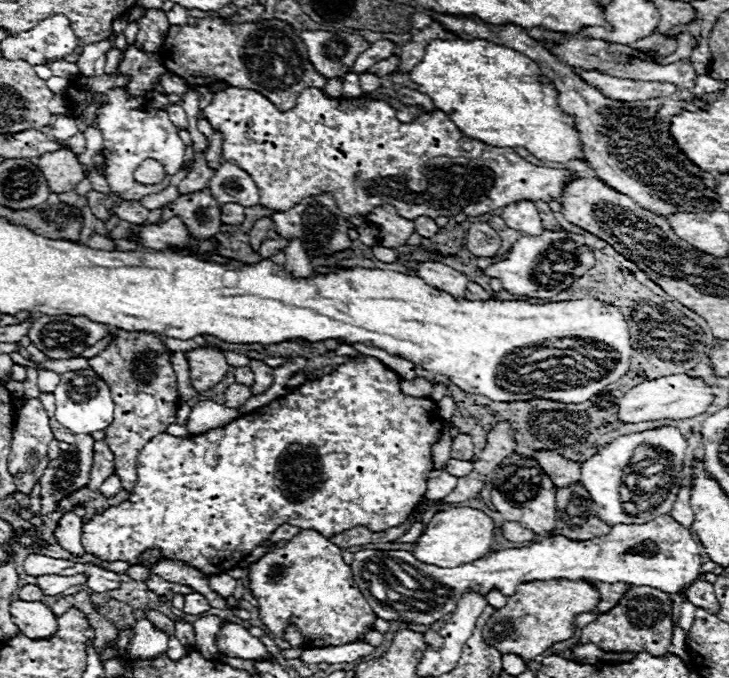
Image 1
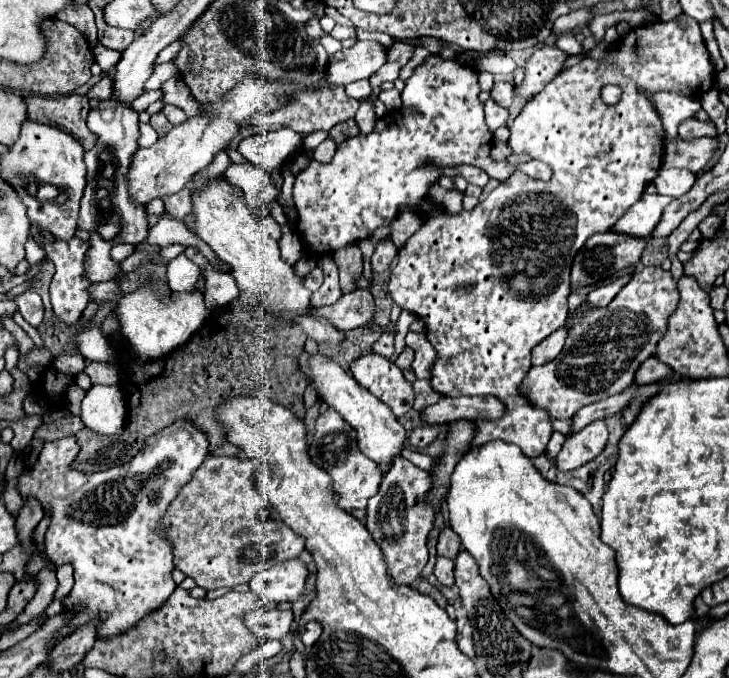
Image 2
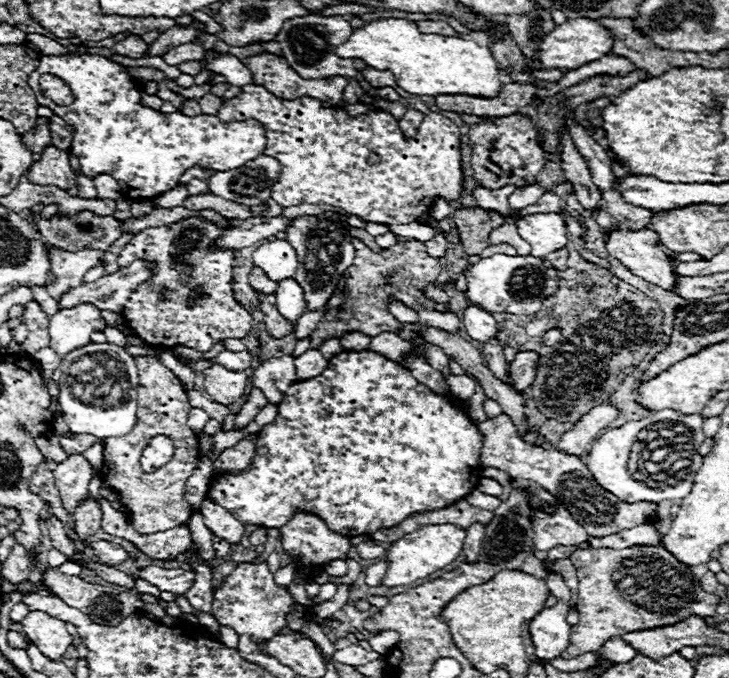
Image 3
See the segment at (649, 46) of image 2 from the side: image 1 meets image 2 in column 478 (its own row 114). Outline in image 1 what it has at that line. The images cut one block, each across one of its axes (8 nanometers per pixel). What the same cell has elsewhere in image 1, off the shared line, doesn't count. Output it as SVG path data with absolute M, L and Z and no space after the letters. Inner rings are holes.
M226 88L212 96L212 102L202 110L210 126L222 132L222 158L234 162L256 180L260 188L260 204L264 208L284 212L300 204L308 196L330 192L336 206L346 216L368 216L380 204L392 204L402 218L414 220L416 216L480 216L496 208L504 208L516 200L558 200L564 180L576 174L568 170L554 170L534 166L520 158L514 148L492 148L478 140L460 134L456 124L442 112L422 112L414 122L398 122L394 108L384 100L368 98L328 98L318 88L304 88L292 110L278 110L266 96L246 88ZM444 158L466 158L468 172L446 172Z

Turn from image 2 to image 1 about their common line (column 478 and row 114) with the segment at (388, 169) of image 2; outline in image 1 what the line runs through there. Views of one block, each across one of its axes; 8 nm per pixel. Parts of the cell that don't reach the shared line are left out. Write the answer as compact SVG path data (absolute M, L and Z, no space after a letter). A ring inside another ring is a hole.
M118 88L118 90L108 90L106 96L98 102L98 104L92 104L86 112L86 124L90 126L92 120L94 120L94 110L102 104L102 102L108 102L108 106L102 108L100 116L98 116L98 128L104 136L104 156L106 158L106 180L108 180L108 186L112 192L120 194L122 200L142 200L144 196L148 194L154 194L154 192L160 192L164 190L168 184L170 184L170 178L180 170L182 166L182 158L184 158L184 142L180 140L178 136L178 128L170 122L168 114L164 110L154 110L146 98L134 98L134 100L128 100L124 90ZM146 158L152 158L152 160L158 160L164 168L166 168L166 178L162 180L162 184L138 184L134 178L132 178L132 172L146 160Z

